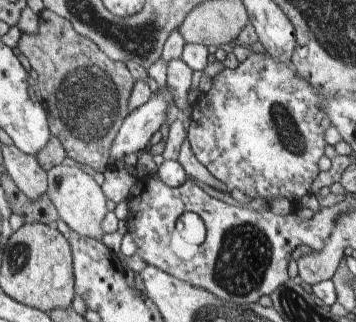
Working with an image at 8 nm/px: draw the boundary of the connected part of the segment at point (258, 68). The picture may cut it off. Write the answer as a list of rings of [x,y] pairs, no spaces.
[[[254,52],[246,61],[240,63],[236,69],[224,69],[220,71],[214,81],[212,87],[206,93],[201,92],[198,99],[190,106],[190,127],[188,127],[188,142],[190,143],[194,156],[213,176],[222,181],[229,192],[233,189],[239,189],[251,199],[258,197],[264,198],[267,202],[272,199],[286,198],[293,205],[298,205],[301,198],[308,195],[311,185],[319,174],[318,161],[325,155],[325,147],[327,145],[324,139],[326,129],[331,127],[328,115],[322,111],[322,96],[308,83],[296,73],[296,69],[289,63],[277,62],[269,54],[258,55]]]

